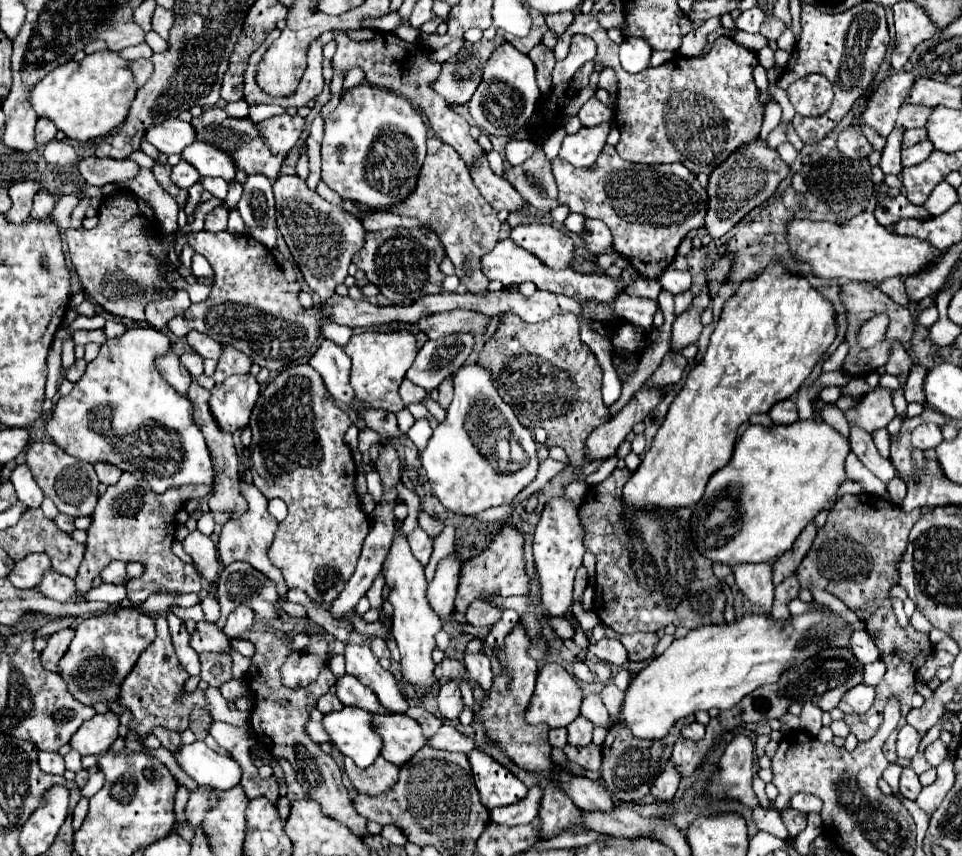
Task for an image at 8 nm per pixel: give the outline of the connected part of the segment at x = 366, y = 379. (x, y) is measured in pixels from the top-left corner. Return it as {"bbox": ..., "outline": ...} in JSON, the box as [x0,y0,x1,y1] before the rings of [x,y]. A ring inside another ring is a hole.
{"bbox":[344,330,416,412],"outline":[[[410,330],[398,332],[358,332],[344,346],[344,352],[352,360],[350,384],[354,388],[354,406],[400,412],[404,408],[398,388],[404,380],[406,370],[416,358],[416,336]]]}

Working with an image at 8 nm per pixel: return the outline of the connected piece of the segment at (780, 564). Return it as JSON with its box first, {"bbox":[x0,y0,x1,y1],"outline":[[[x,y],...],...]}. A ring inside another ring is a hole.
{"bbox":[774,520,816,584],"outline":[[[812,520],[812,522],[808,522],[808,526],[800,532],[798,540],[794,542],[794,546],[792,546],[788,552],[784,552],[784,554],[774,562],[774,584],[782,582],[784,578],[788,578],[788,576],[796,570],[796,566],[802,562],[802,558],[804,558],[806,552],[810,550],[814,538],[816,538],[816,522]]]}

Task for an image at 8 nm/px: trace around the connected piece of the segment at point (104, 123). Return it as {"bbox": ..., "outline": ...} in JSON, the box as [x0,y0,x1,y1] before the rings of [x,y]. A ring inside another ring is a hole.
{"bbox":[28,50,136,142],"outline":[[[104,50],[86,56],[82,62],[72,60],[58,66],[28,90],[28,104],[38,116],[52,120],[66,138],[86,142],[120,126],[134,96],[136,84],[130,74],[130,62],[118,58],[112,50]]]}

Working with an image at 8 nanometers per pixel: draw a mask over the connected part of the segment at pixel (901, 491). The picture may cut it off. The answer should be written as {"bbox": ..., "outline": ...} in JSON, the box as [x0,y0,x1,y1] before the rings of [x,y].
{"bbox":[888,478,906,504],"outline":[[[894,478],[888,482],[888,492],[894,504],[902,504],[902,500],[906,498],[906,484],[900,478]]]}

